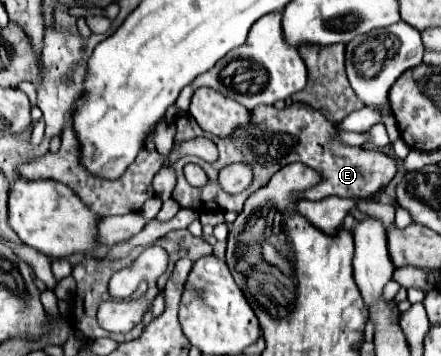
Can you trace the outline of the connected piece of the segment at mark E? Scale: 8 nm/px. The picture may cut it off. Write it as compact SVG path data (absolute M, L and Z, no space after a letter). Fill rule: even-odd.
M294 102L290 108L282 108L276 110L274 106L258 106L252 112L252 120L246 128L240 128L234 132L232 138L210 138L216 148L218 148L218 160L214 164L208 164L196 156L184 156L182 160L176 162L176 174L178 174L178 184L172 192L172 198L182 206L182 208L190 208L196 212L224 212L224 210L232 210L232 212L240 212L244 200L256 192L258 188L266 186L268 180L272 178L274 172L278 172L282 166L290 164L290 162L302 162L310 168L314 168L316 172L320 172L322 182L316 184L314 188L300 192L298 198L306 198L306 200L322 200L326 196L342 196L342 198L354 198L354 196L362 196L368 198L374 192L378 192L384 184L388 184L394 174L398 172L396 168L396 158L384 154L382 150L368 150L368 148L358 148L358 146L348 146L342 144L338 140L336 128L334 124L330 124L330 120L326 120L318 110L310 108L308 104L298 104ZM194 162L198 166L202 166L202 170L208 174L208 184L202 188L194 188L186 182L182 168ZM234 162L246 162L254 168L254 180L250 184L250 188L246 188L244 192L230 196L226 194L218 182L216 182L216 174L220 168L234 164Z

